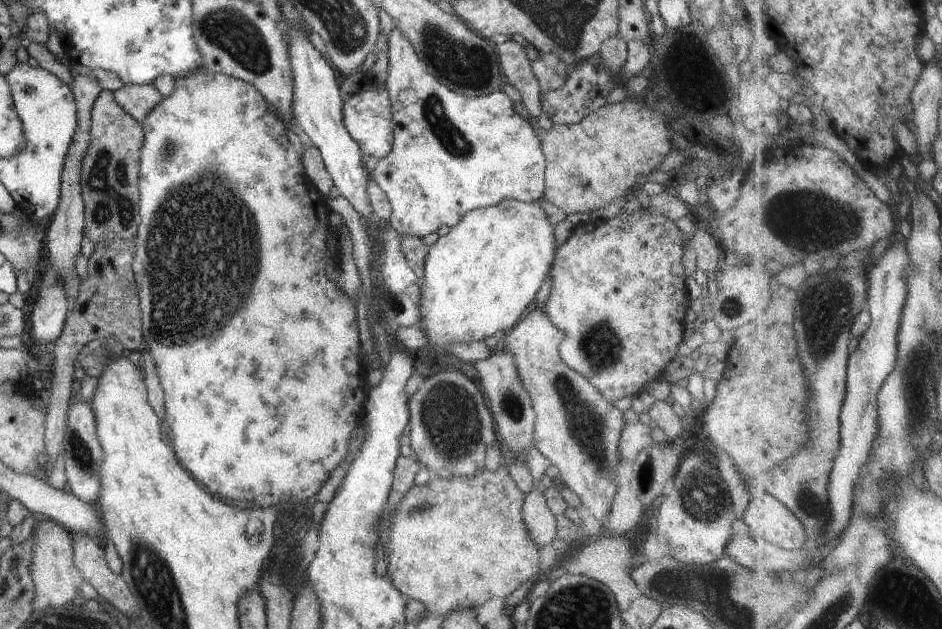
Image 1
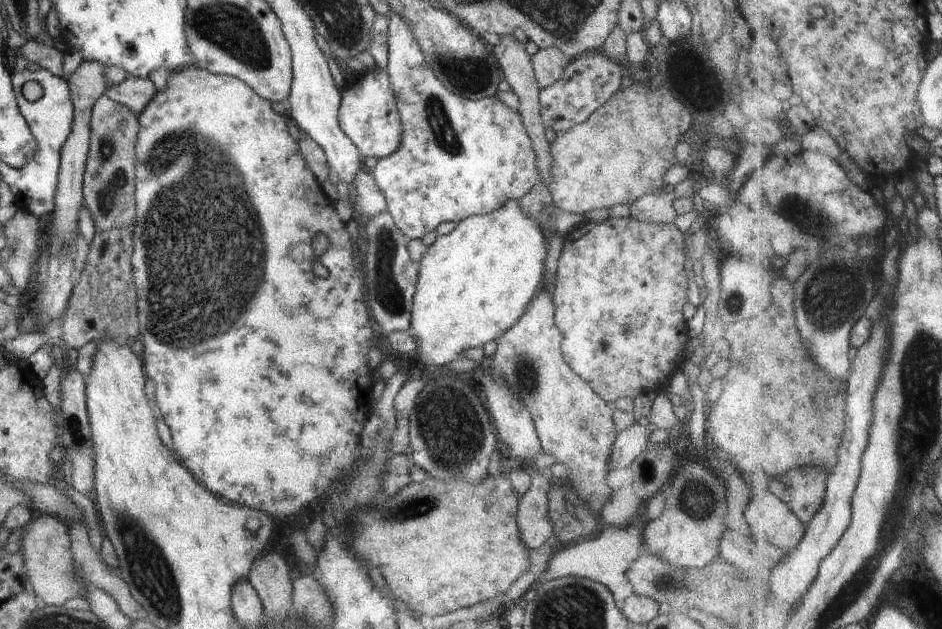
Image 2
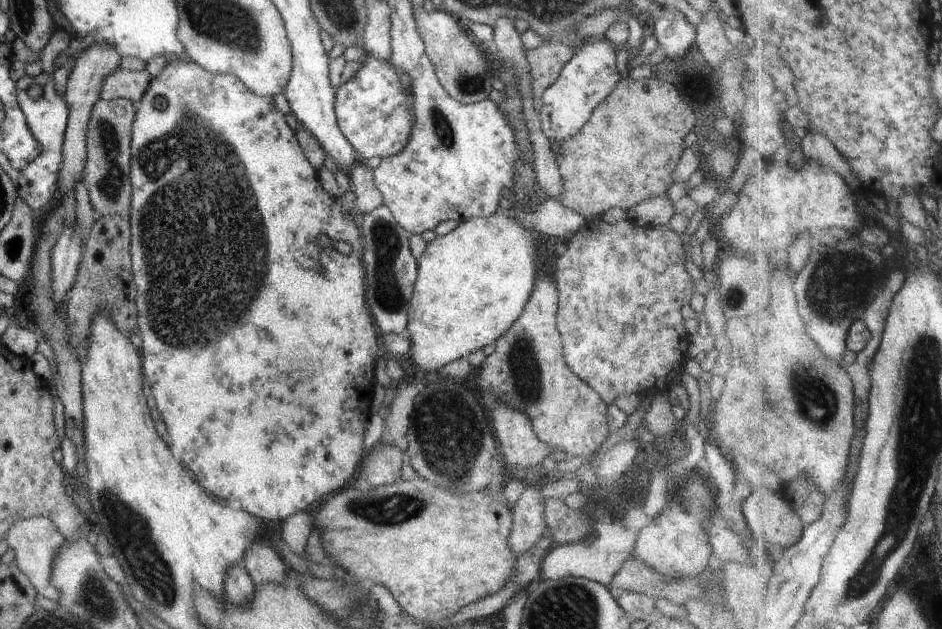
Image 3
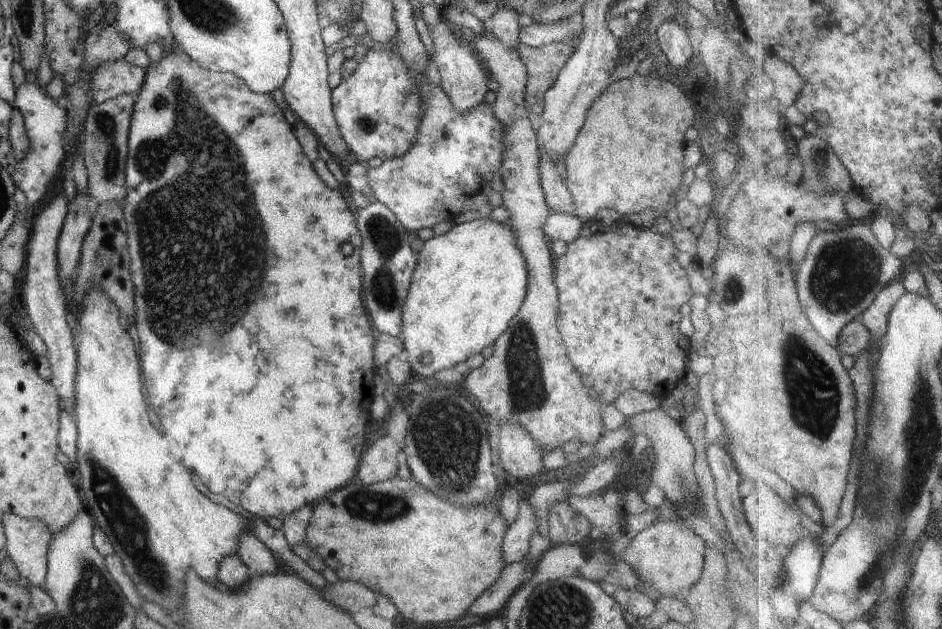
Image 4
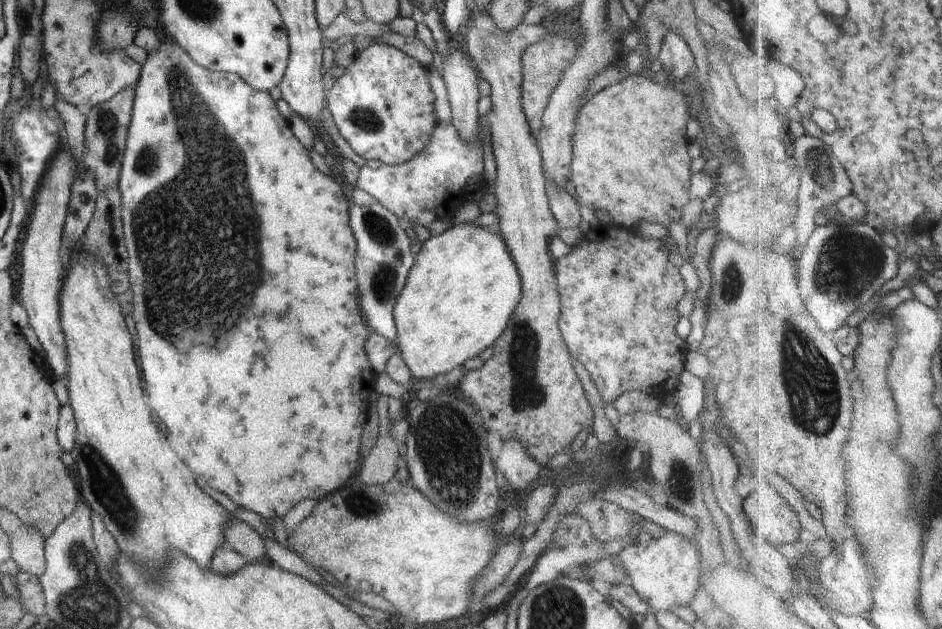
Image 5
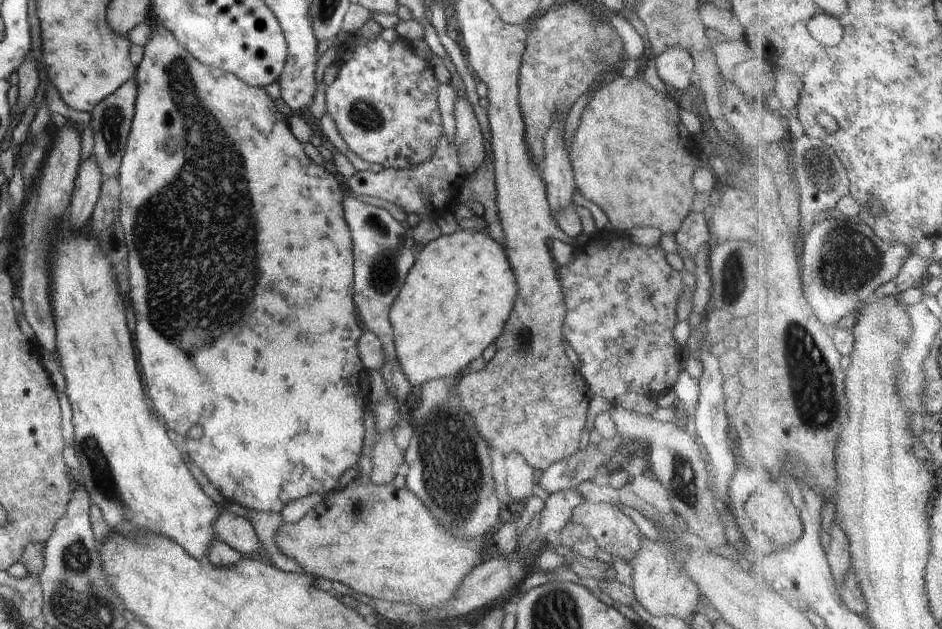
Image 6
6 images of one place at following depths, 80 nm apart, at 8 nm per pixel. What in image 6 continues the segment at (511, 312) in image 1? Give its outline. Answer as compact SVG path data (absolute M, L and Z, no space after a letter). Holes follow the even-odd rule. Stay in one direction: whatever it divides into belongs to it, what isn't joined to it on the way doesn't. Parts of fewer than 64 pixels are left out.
M456 231L429 242L407 274L403 287L392 303L388 320L393 328L397 362L408 382L420 388L427 382L464 374L474 358L495 342L512 310L517 282L505 252L486 232Z

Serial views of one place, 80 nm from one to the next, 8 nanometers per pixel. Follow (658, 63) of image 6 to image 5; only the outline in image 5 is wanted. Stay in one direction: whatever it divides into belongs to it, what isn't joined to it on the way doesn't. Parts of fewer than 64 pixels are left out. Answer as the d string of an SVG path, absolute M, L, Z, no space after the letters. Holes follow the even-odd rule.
M673 30L665 32L662 39L658 56L662 70L672 80L684 80L688 76L688 70L692 72L695 68L695 58L689 46Z

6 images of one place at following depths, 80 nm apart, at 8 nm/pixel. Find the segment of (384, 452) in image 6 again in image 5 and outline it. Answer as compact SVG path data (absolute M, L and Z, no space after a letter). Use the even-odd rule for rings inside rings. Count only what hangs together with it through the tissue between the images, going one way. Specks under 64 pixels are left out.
M378 396L377 413L379 416L379 433L376 445L370 450L362 463L360 478L367 485L385 485L394 480L397 462L400 458L398 444L394 441L388 422L388 397Z

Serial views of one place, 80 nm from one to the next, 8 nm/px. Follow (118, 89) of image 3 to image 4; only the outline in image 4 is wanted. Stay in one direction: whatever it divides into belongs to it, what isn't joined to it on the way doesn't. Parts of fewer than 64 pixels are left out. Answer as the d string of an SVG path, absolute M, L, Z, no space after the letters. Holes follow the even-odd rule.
M125 57L99 64L89 72L91 102L100 104L121 94L136 97L144 77L145 69L130 64Z

